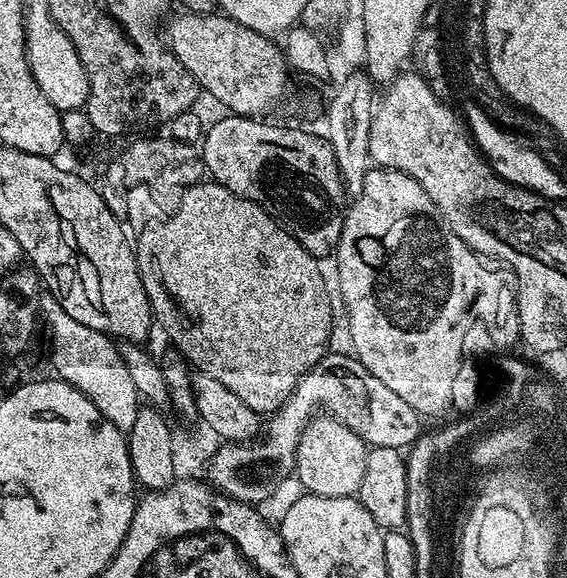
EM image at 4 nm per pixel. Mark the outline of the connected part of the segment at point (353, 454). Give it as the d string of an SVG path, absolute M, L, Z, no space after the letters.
M319 415L306 424L298 444L296 478L305 492L329 497L355 496L364 479L368 446L356 431L329 415Z

